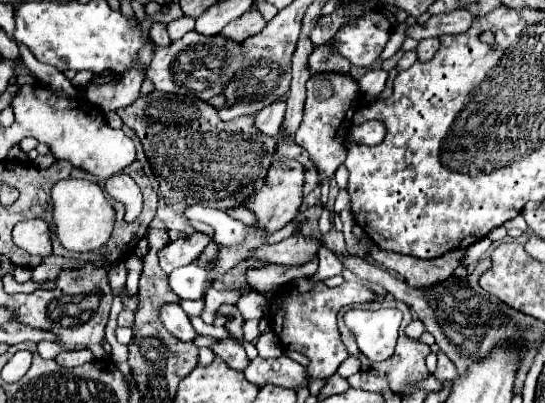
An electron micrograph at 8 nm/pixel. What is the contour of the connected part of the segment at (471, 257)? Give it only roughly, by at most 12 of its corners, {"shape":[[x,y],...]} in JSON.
{"shape":[[487,236],[467,248],[463,268],[477,264],[489,246]]}

